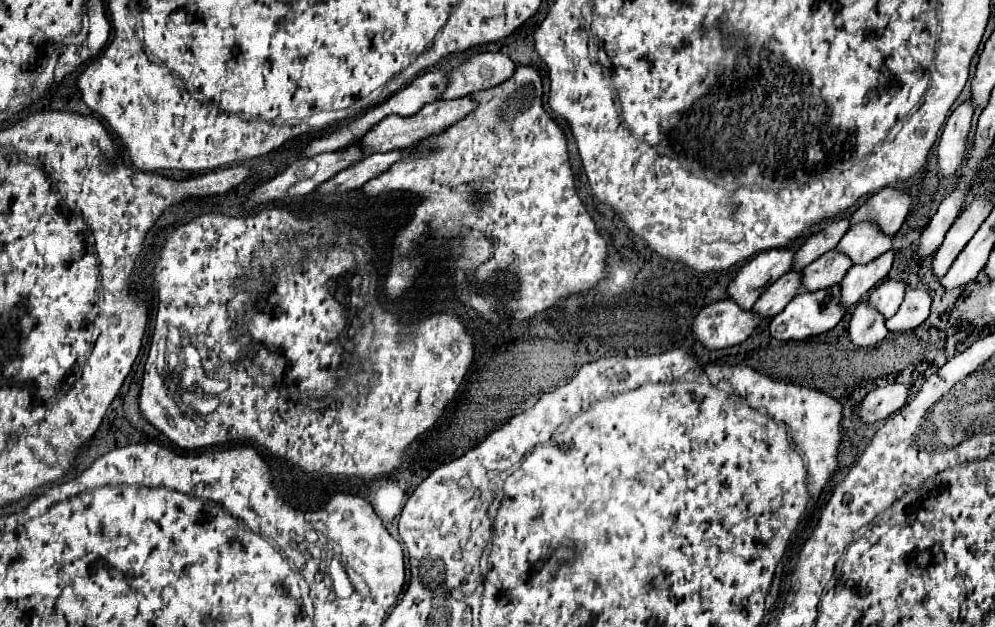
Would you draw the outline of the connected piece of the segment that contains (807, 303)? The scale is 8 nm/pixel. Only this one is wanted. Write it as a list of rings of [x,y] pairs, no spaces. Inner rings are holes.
[[[840,284],[830,286],[830,290],[816,290],[816,292],[802,292],[796,294],[794,300],[772,318],[770,334],[778,340],[804,340],[808,336],[816,336],[822,332],[832,330],[848,310],[840,306]]]

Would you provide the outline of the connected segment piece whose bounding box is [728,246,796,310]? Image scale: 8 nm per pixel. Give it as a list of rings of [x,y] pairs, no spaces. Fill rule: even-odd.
[[[792,246],[760,252],[756,258],[744,264],[738,276],[730,282],[728,296],[734,298],[742,308],[750,310],[768,286],[792,270],[794,254],[796,250]]]

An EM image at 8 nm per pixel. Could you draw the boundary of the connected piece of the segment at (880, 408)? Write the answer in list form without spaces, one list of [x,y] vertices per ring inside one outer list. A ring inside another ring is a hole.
[[[888,384],[884,388],[876,388],[862,400],[862,404],[858,406],[858,414],[864,422],[884,420],[898,408],[902,408],[902,404],[906,404],[908,394],[910,390],[904,384]]]

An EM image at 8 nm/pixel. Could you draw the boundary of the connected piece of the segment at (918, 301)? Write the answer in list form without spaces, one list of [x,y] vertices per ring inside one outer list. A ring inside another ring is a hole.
[[[906,290],[900,310],[886,320],[888,330],[904,332],[920,326],[930,314],[930,294],[924,290]]]

